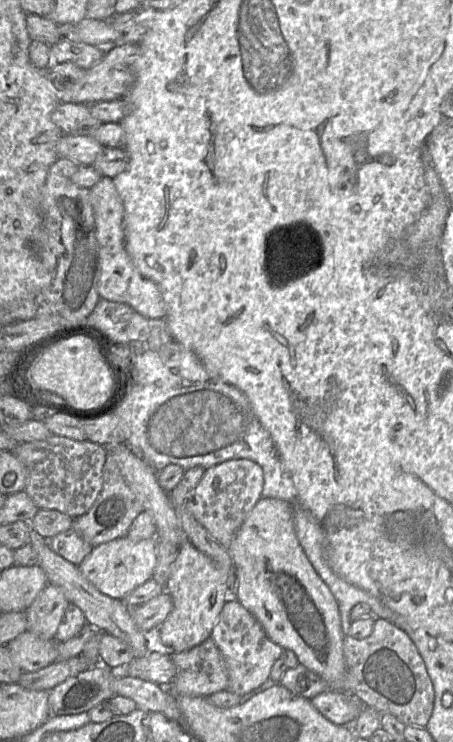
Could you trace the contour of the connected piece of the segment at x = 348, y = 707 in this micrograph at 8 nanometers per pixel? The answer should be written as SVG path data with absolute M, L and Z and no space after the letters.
M331 689L316 695L311 703L333 724L346 726L356 720L364 707L357 696Z

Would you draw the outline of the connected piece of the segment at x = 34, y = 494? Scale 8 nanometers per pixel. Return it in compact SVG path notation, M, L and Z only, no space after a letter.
M51 435L43 441L19 443L11 452L27 468L25 492L39 509L57 510L74 519L90 509L102 489L107 456L102 445Z

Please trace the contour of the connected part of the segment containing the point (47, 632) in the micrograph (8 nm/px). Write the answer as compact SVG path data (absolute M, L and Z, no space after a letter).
M49 582L24 611L27 619L27 631L44 640L55 639L57 628L68 603L64 592Z

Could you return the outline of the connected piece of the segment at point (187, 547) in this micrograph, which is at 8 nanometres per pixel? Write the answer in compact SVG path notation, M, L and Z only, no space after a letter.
M189 540L179 546L165 591L172 597L173 610L158 630L150 635L158 639L159 644L170 655L189 650L209 638L225 601L230 597L228 578Z

